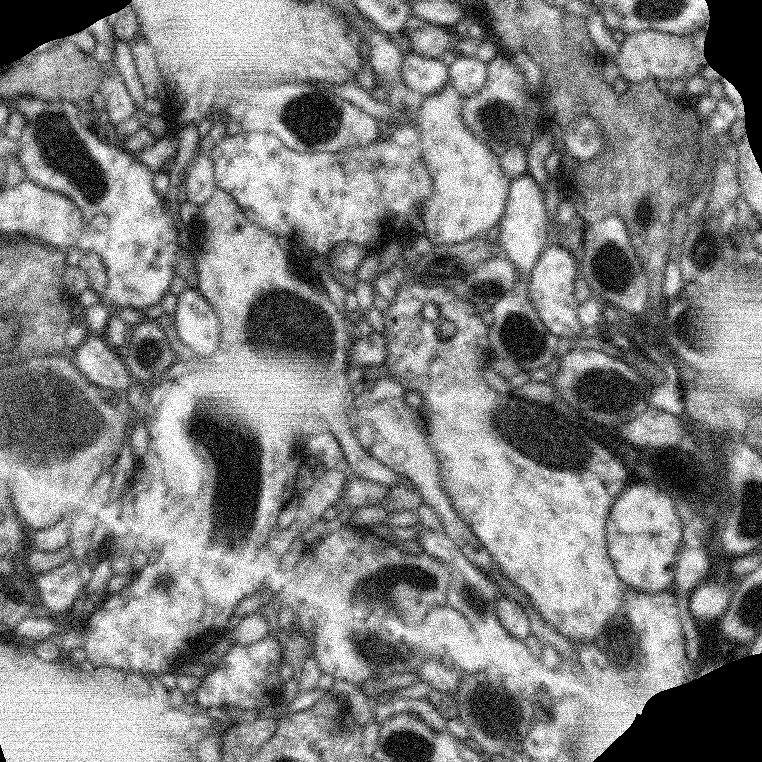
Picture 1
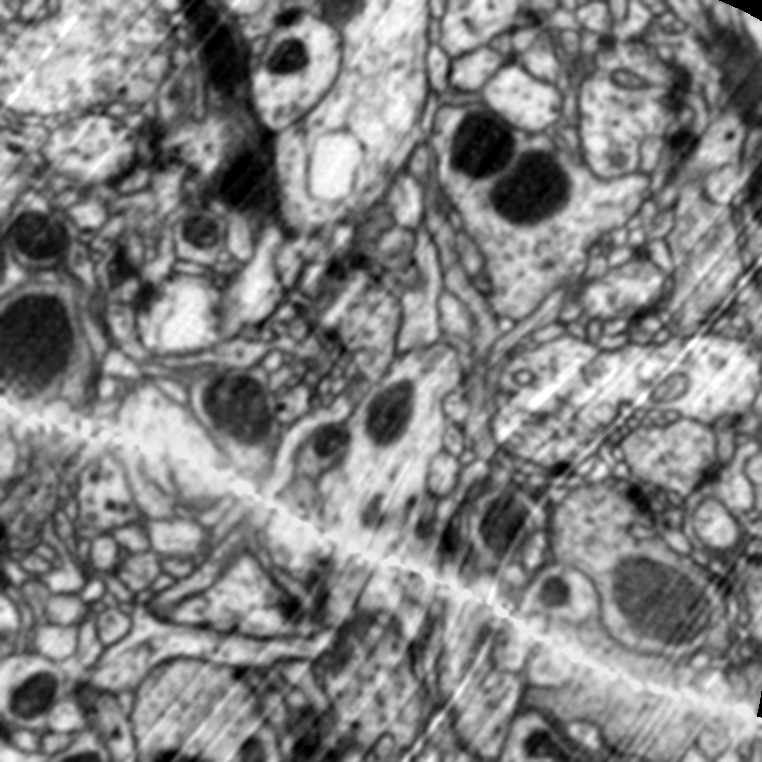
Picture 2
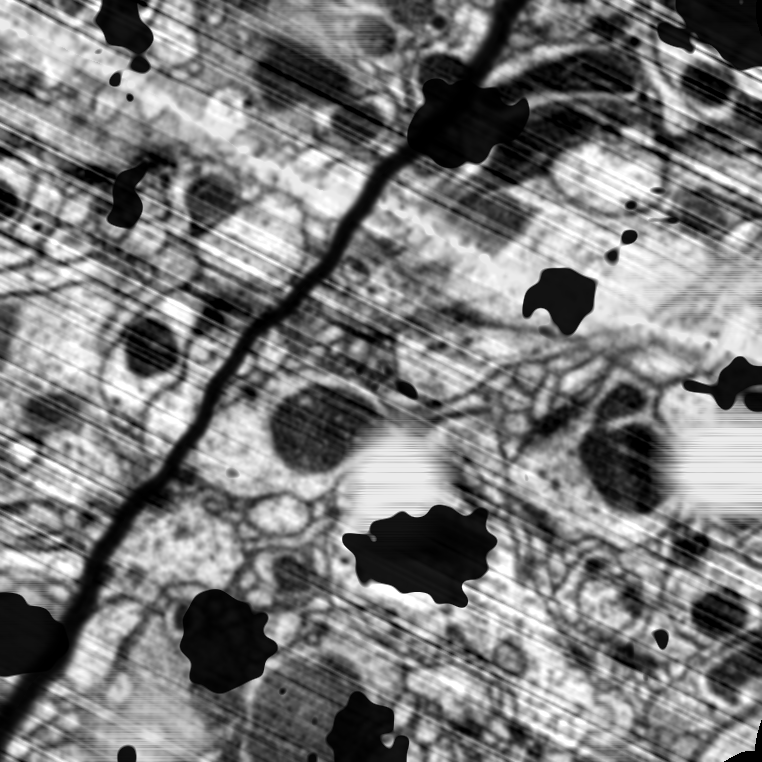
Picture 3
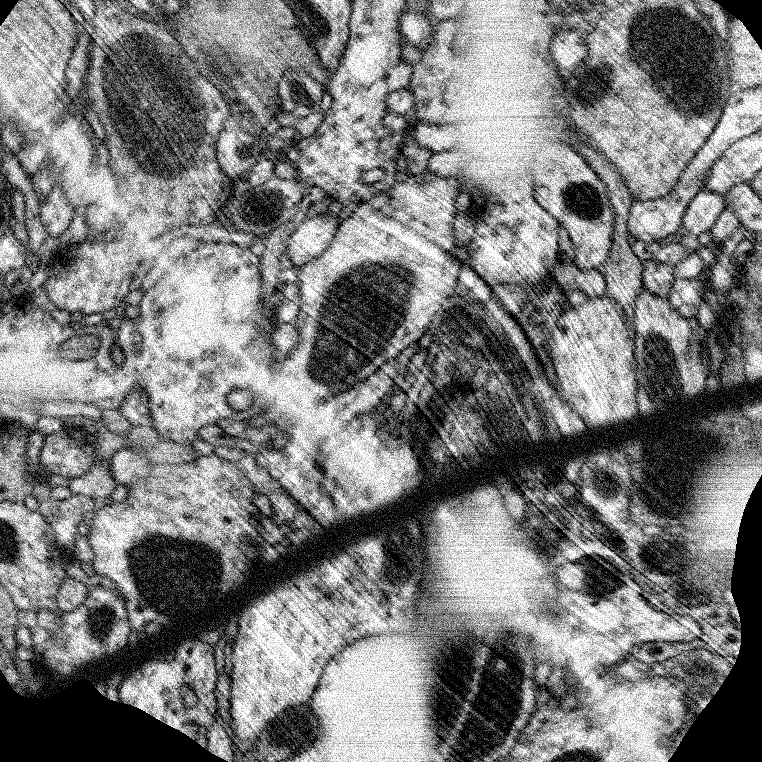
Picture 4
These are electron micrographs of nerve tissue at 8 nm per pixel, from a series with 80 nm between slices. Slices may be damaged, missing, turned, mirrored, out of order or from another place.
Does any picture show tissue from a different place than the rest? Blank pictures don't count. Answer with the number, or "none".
none

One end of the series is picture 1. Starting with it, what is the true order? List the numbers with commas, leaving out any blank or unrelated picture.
1, 3, 4, 2

